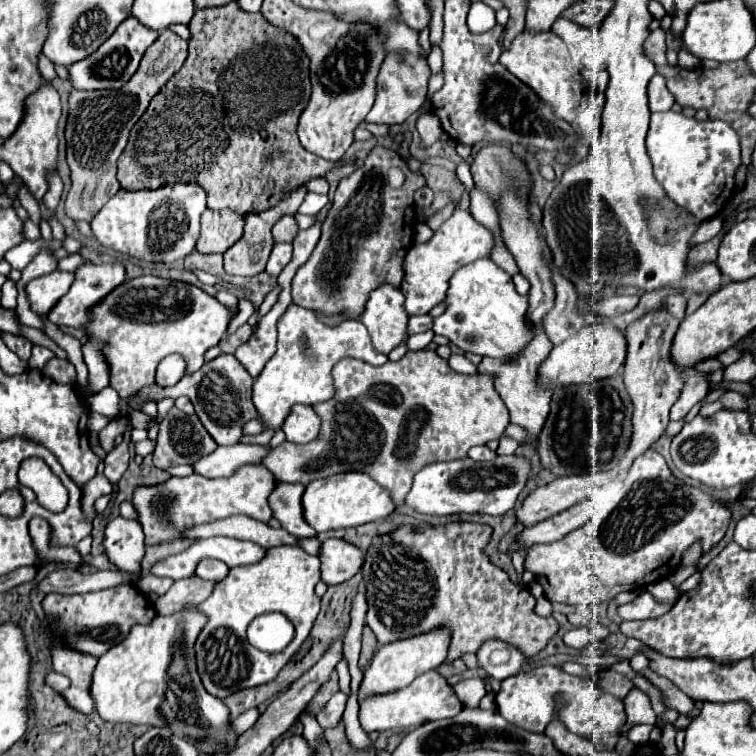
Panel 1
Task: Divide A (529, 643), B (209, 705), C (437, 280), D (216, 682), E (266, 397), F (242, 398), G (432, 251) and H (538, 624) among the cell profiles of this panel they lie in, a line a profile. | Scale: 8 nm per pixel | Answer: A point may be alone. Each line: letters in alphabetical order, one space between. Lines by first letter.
A H
B
C G
D
E
F

